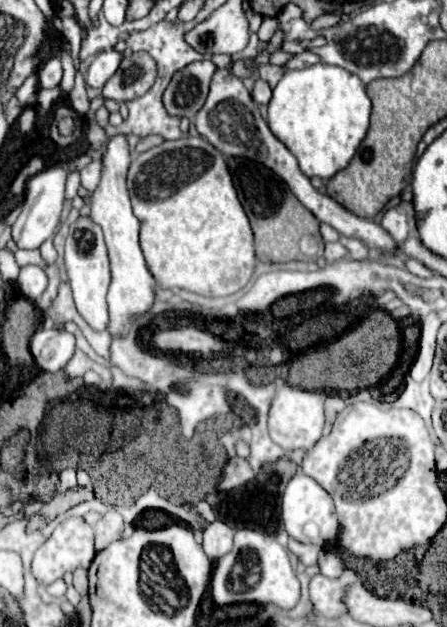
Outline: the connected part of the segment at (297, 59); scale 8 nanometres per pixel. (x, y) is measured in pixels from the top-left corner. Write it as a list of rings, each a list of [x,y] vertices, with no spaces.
[[[299,52],[299,54],[291,56],[283,68],[295,70],[295,68],[305,68],[305,66],[311,66],[311,64],[317,64],[317,62],[321,62],[321,58],[317,58],[317,54],[313,54],[313,52]]]

